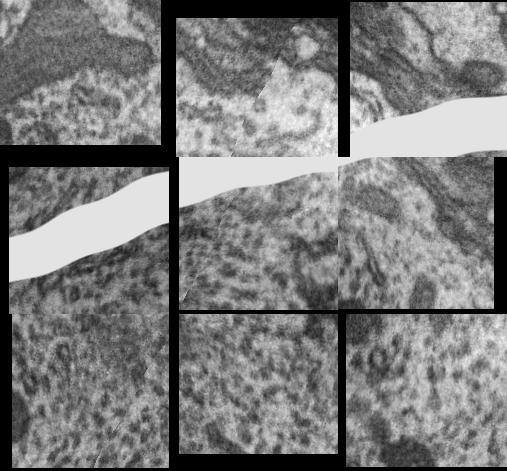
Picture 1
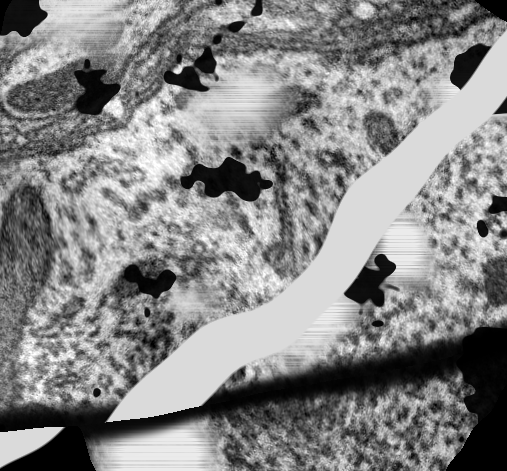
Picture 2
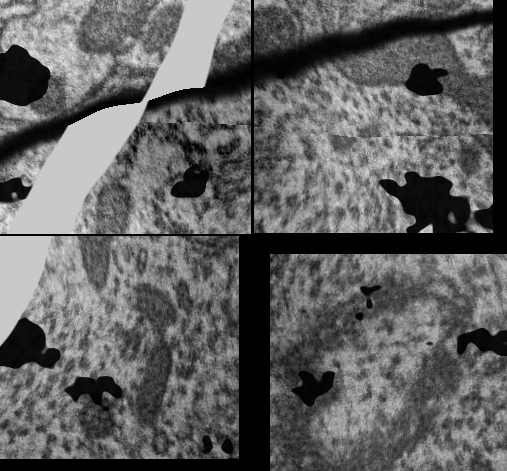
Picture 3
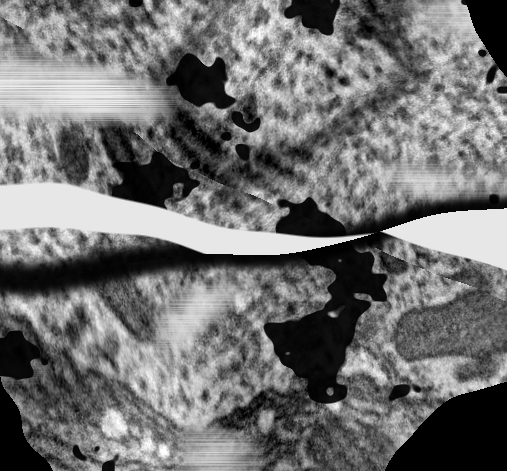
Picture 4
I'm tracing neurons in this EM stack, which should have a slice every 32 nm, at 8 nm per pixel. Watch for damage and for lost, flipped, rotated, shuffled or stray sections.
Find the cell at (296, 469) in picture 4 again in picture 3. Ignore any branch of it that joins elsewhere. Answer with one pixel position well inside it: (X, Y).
(233, 53)

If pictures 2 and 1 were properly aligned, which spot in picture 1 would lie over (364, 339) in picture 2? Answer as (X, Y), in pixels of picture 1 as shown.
(302, 320)

